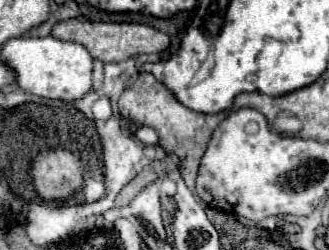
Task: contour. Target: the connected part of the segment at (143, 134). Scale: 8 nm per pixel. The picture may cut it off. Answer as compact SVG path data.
M140 126L134 134L142 144L156 144L158 142L158 134L150 128L150 126Z

